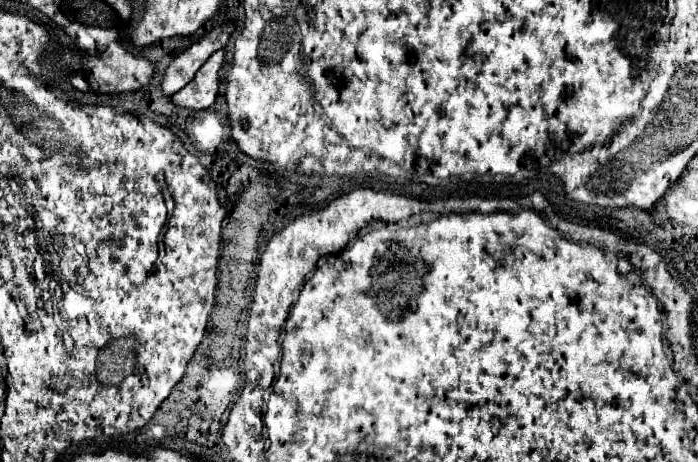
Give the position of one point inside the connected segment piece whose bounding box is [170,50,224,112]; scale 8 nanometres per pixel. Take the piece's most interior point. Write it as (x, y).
(200, 93)

